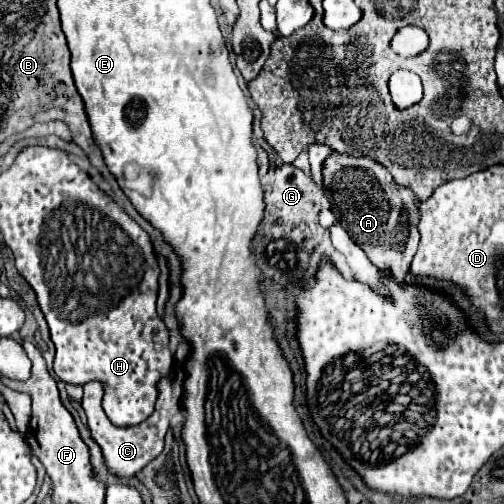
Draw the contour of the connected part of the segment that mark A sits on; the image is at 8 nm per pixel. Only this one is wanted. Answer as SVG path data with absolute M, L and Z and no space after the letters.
M329 154L323 166L323 184L331 198L331 212L347 230L351 240L375 262L379 270L391 272L399 286L405 286L411 260L419 244L419 200L411 190L395 186L389 170L373 158Z

